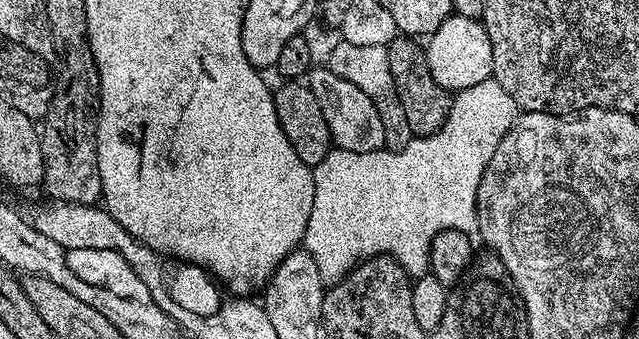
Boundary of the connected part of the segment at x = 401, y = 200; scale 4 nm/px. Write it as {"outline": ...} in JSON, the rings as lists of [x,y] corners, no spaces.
{"outline":[[[492,76],[481,80],[481,84],[473,84],[473,88],[458,91],[452,97],[451,115],[447,117],[440,130],[426,136],[412,137],[411,142],[399,150],[384,148],[373,152],[349,152],[333,148],[328,152],[325,160],[321,160],[321,164],[313,167],[313,184],[310,187],[313,192],[313,212],[309,212],[309,224],[305,228],[305,236],[302,240],[302,245],[307,253],[313,256],[313,264],[317,264],[317,272],[321,272],[324,283],[338,282],[352,268],[358,266],[362,259],[374,258],[376,254],[386,254],[388,258],[395,258],[397,264],[401,264],[401,268],[409,276],[425,274],[428,273],[431,265],[431,245],[437,235],[446,230],[460,230],[466,234],[474,235],[479,229],[475,201],[477,200],[477,190],[481,184],[481,176],[485,172],[489,160],[493,160],[493,152],[497,152],[497,144],[501,144],[503,137],[511,130],[511,125],[515,123],[516,117],[517,107],[513,96],[509,96],[509,92],[505,92],[505,88],[501,88],[501,84],[497,84],[497,80]]]}

